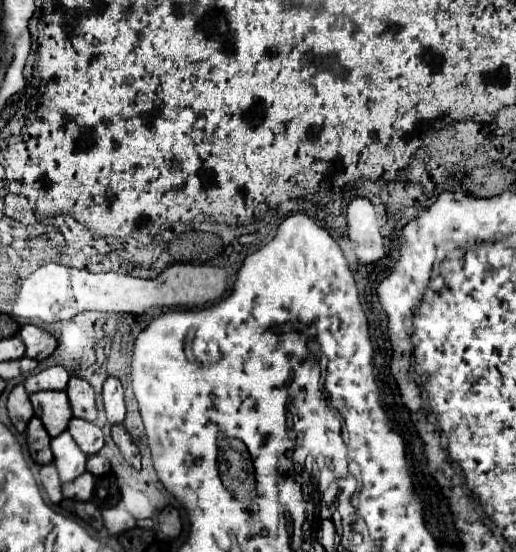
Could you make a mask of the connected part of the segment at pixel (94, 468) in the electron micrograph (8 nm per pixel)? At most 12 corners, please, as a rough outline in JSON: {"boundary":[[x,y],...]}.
{"boundary":[[88,456],[90,474],[102,476],[110,470],[110,462],[104,456]]}

